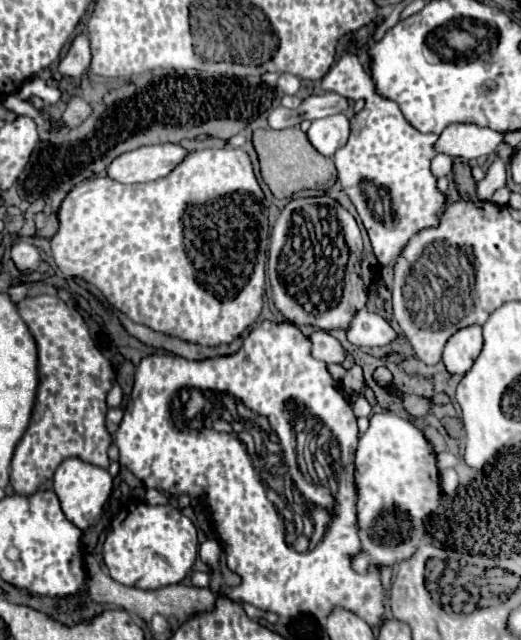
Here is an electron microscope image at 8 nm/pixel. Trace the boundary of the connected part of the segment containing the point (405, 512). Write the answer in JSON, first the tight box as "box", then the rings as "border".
{"box":[350,411,440,573],"border":[[[392,411],[374,413],[370,417],[370,427],[364,435],[360,435],[356,447],[356,469],[354,469],[354,483],[358,489],[356,501],[356,525],[360,535],[360,553],[356,553],[350,563],[356,573],[366,573],[370,567],[394,567],[406,557],[412,557],[418,549],[418,543],[426,535],[424,519],[440,505],[440,483],[438,483],[438,469],[436,469],[436,453],[432,445],[426,441],[424,433],[412,425],[410,421],[402,419]]]}

